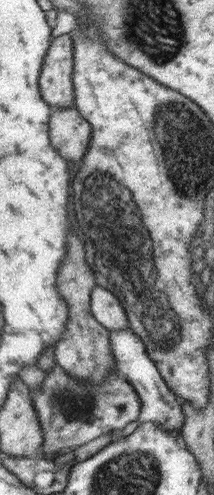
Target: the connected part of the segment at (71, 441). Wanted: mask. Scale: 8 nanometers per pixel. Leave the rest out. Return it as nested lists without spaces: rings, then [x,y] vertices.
[[[55,364],[45,372],[42,385],[31,392],[33,407],[43,432],[41,456],[51,459],[56,452],[73,450],[98,436],[122,430],[139,419],[141,400],[134,387],[122,375],[110,371],[101,383],[71,377],[60,365]]]

